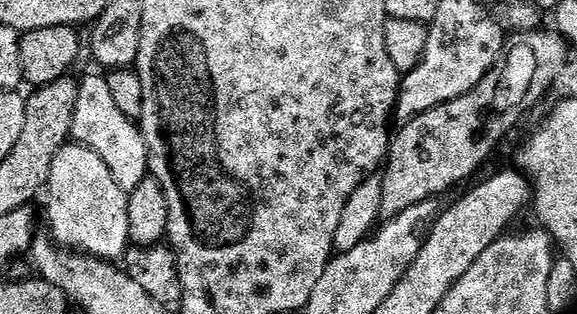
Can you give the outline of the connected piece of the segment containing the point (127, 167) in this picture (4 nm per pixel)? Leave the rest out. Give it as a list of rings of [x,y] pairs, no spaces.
[[[103,74],[88,75],[85,79],[81,78],[79,85],[78,101],[74,107],[71,138],[80,146],[88,147],[94,153],[98,153],[98,157],[102,157],[102,161],[106,163],[106,169],[110,169],[114,181],[118,181],[118,185],[124,192],[138,189],[138,185],[142,185],[142,181],[149,178],[150,172],[148,170],[146,141],[144,140],[144,134],[140,132],[137,120],[126,117],[126,113],[122,113],[122,109],[118,109],[118,101],[114,101],[114,96],[110,93],[108,80]]]

